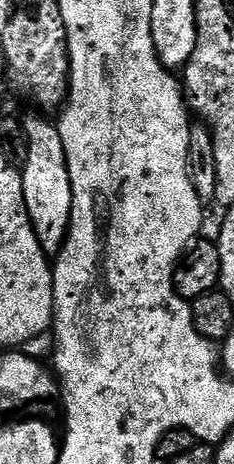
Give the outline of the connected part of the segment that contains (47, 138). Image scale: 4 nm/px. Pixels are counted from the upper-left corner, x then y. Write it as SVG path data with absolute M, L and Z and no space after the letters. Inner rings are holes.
M32 112L22 122L24 136L28 140L26 160L22 167L22 196L32 227L38 236L38 244L45 254L55 256L68 239L68 225L72 219L72 189L60 127L55 121L47 122L44 118L47 117Z

